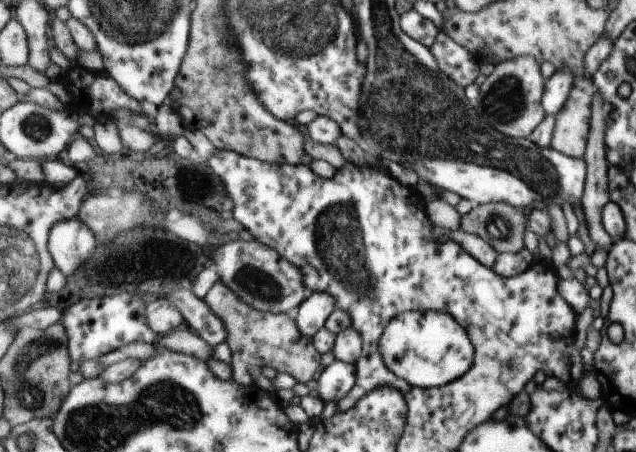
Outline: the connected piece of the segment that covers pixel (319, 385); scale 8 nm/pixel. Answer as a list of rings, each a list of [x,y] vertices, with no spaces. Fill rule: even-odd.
[[[334,360],[319,373],[316,379],[317,398],[324,403],[336,403],[351,390],[354,382],[354,365]]]

